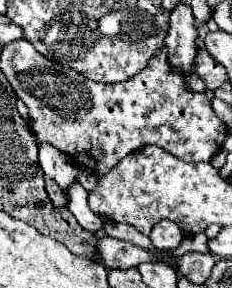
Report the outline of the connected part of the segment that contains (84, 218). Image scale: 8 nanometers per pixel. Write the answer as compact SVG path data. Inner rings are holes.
M77 182L77 186L69 192L69 196L71 196L71 206L69 206L69 210L71 210L71 214L77 218L77 222L87 230L87 232L99 232L101 228L103 228L103 222L101 222L101 218L99 216L95 216L93 212L91 212L91 208L87 206L87 190Z

